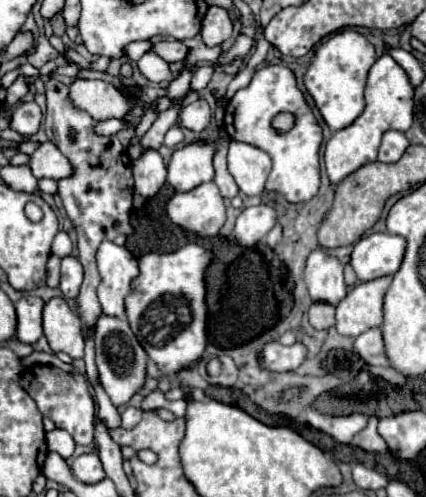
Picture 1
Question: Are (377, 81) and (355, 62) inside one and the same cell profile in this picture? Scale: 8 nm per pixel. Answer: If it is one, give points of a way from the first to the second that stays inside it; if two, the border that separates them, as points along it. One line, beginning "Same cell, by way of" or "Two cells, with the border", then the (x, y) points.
Two cells, with the border (334, 132), (349, 127), (365, 110), (365, 83), (369, 69), (371, 69), (373, 63), (378, 58)

